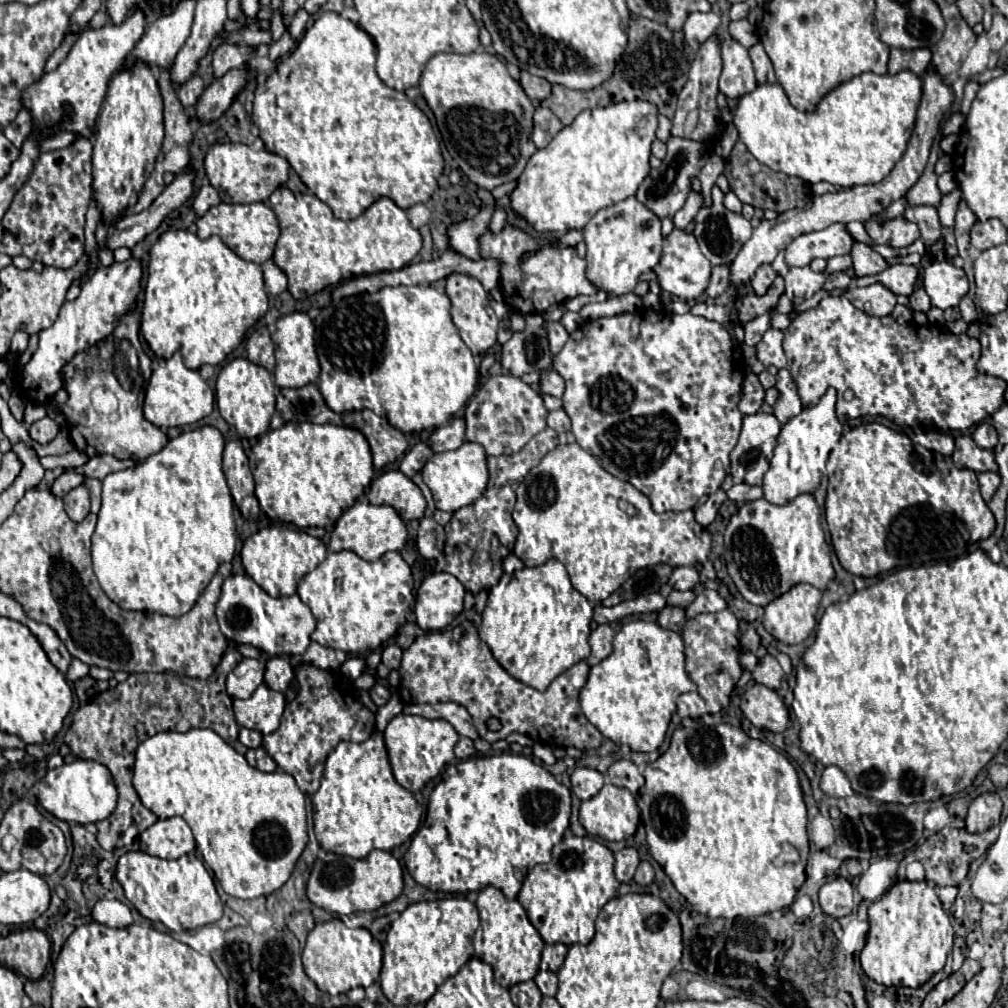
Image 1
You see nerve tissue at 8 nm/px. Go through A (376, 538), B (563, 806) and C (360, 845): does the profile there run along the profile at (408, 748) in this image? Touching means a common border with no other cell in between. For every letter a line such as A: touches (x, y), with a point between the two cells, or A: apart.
A: apart
B: touches (444, 767)
C: touches (391, 768)

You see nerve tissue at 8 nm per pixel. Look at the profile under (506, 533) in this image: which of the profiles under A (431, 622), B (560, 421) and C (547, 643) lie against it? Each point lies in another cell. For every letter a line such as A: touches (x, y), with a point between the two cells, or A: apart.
A: touches (454, 576)
B: touches (553, 429)
C: touches (496, 583)

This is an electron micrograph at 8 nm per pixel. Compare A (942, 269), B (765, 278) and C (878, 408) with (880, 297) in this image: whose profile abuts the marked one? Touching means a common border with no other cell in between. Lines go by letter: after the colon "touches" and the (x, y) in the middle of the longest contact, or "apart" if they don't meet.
A: apart
B: apart
C: touches (863, 310)

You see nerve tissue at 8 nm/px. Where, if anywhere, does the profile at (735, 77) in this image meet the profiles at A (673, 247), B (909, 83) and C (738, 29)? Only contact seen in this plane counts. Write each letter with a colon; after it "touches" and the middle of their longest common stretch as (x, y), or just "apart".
A: apart
B: touches (745, 94)
C: touches (739, 42)

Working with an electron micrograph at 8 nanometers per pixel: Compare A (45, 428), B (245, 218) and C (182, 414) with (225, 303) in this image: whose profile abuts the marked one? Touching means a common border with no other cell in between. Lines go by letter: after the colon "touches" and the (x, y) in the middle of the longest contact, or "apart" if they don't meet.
A: apart
B: touches (228, 248)
C: touches (182, 360)

